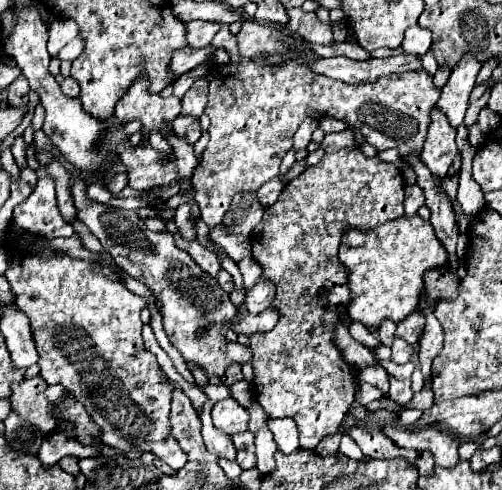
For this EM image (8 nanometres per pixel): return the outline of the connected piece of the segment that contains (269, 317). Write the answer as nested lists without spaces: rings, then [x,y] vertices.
[[[265,309],[257,315],[247,315],[239,325],[235,325],[235,333],[243,333],[247,337],[251,337],[253,333],[265,333],[265,331],[271,331],[275,327],[279,319],[279,313],[277,309]]]

